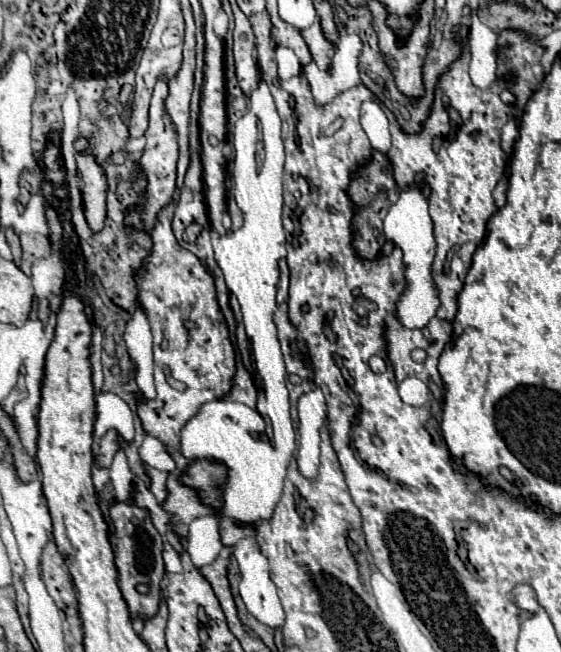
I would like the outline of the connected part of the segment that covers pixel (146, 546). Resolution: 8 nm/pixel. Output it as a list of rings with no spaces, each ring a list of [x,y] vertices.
[[[114,503],[110,507],[110,517],[114,523],[116,535],[116,569],[118,569],[118,585],[122,597],[128,605],[130,617],[150,619],[158,611],[160,603],[160,581],[164,577],[164,561],[162,561],[162,537],[152,525],[152,517],[146,509],[130,503]]]

